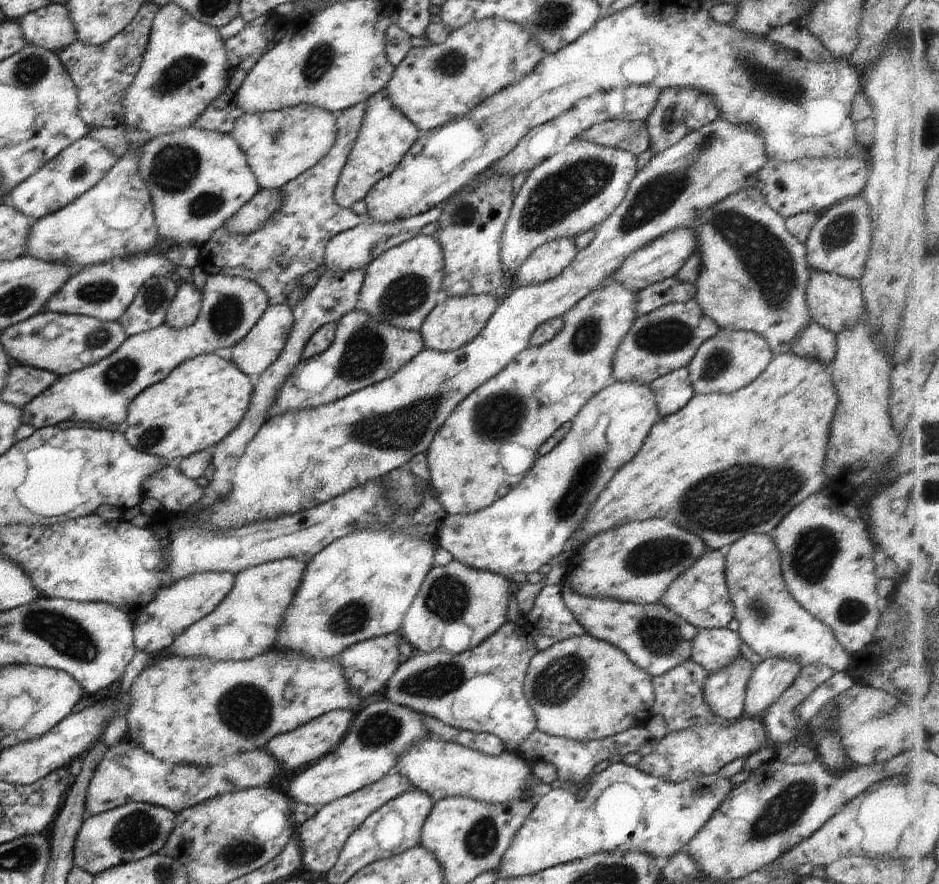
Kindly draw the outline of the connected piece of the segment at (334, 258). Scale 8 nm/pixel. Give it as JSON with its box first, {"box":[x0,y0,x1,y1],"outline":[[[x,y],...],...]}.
{"box":[324,198,448,272],"outline":[[[448,198],[445,202],[434,206],[430,211],[410,216],[403,220],[394,220],[394,222],[374,222],[372,218],[368,218],[367,222],[361,223],[355,228],[346,230],[337,236],[334,236],[328,244],[324,252],[324,263],[327,270],[338,270],[338,272],[348,272],[348,270],[358,270],[368,266],[372,260],[381,256],[384,252],[395,248],[407,242],[410,238],[420,235],[420,232],[428,225],[439,221],[444,212],[444,206],[448,204]]]}

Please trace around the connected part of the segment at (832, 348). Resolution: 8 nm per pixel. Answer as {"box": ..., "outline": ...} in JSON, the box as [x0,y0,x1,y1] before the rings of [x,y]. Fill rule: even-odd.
{"box":[790,321,837,364],"outline":[[[811,321],[792,342],[790,346],[793,354],[816,358],[822,364],[832,363],[837,354],[836,337],[830,330],[822,328],[820,324]]]}

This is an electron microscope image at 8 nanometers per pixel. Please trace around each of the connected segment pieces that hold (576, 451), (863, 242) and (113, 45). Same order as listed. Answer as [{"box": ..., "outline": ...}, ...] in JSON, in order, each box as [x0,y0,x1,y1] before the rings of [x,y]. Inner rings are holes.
[{"box":[437,380,662,580],"outline":[[[618,380],[612,381],[612,384],[610,384],[609,386],[607,385],[606,388],[604,388],[603,390],[600,390],[600,392],[598,392],[598,394],[596,394],[595,396],[592,396],[590,398],[590,400],[588,400],[586,402],[586,404],[584,404],[584,407],[580,410],[580,412],[578,412],[578,415],[571,421],[572,428],[570,428],[570,432],[568,432],[568,434],[566,434],[566,436],[564,436],[564,438],[562,438],[562,441],[560,441],[559,444],[553,450],[550,450],[550,452],[548,452],[547,454],[539,455],[538,460],[536,460],[535,464],[531,466],[530,472],[526,472],[526,476],[524,476],[524,478],[522,478],[522,480],[520,480],[520,483],[518,484],[518,486],[516,486],[516,488],[514,488],[513,490],[510,490],[510,492],[508,492],[506,494],[506,496],[502,496],[502,498],[500,498],[500,500],[496,500],[496,502],[494,502],[494,504],[492,504],[491,506],[488,506],[487,508],[484,508],[483,510],[480,510],[479,512],[474,512],[473,514],[466,514],[466,515],[447,515],[446,518],[444,518],[444,521],[442,522],[442,528],[440,528],[440,533],[439,533],[437,545],[439,547],[441,547],[443,550],[450,552],[450,555],[457,562],[460,562],[461,564],[464,564],[465,566],[470,566],[471,568],[476,568],[476,570],[488,570],[489,572],[502,574],[508,580],[512,579],[512,576],[515,573],[522,573],[522,574],[526,574],[526,576],[528,576],[529,574],[534,573],[534,572],[535,573],[536,572],[544,572],[544,570],[546,570],[548,568],[548,564],[550,563],[552,558],[558,556],[561,552],[564,551],[566,542],[568,540],[571,540],[572,534],[574,534],[574,532],[576,532],[576,530],[578,530],[578,528],[580,528],[580,526],[582,526],[582,522],[584,522],[584,518],[586,518],[586,514],[590,514],[590,508],[593,508],[594,502],[596,502],[596,500],[598,500],[598,496],[600,496],[600,494],[602,494],[602,490],[604,490],[606,488],[606,486],[608,486],[608,484],[611,483],[612,478],[614,478],[614,474],[616,474],[616,472],[618,472],[618,470],[620,470],[620,468],[622,468],[622,466],[627,465],[628,462],[630,462],[630,460],[632,460],[632,458],[634,458],[634,456],[636,456],[636,454],[642,448],[642,444],[644,444],[644,440],[646,440],[646,436],[648,436],[648,434],[650,433],[652,426],[654,426],[654,424],[656,424],[656,422],[658,422],[658,420],[660,420],[661,417],[662,416],[659,412],[658,404],[657,404],[657,393],[652,392],[652,390],[650,390],[650,388],[648,388],[648,384],[636,384],[636,382],[631,382],[631,381],[627,381],[627,382],[618,382]],[[602,416],[606,416],[606,418],[608,418],[608,422],[604,422],[604,424],[602,424],[602,426],[604,426],[604,432],[602,432],[602,430],[598,430],[598,432],[596,432],[596,436],[594,436],[594,452],[586,452],[586,448],[584,448],[584,438],[586,438],[586,432],[590,432],[590,430],[594,430],[594,428],[596,428],[596,426],[598,426],[598,420],[600,420],[600,418],[602,418]]]},{"box":[805,194,872,280],"outline":[[[862,194],[849,197],[821,212],[818,221],[810,230],[805,246],[809,269],[834,272],[844,278],[859,280],[864,274],[865,263],[872,248],[870,208]]]},{"box":[60,2,160,130],"outline":[[[147,2],[140,8],[126,29],[106,44],[96,46],[75,41],[60,52],[60,63],[70,74],[78,92],[78,116],[89,130],[116,127],[124,123],[122,100],[126,96],[128,86],[134,82],[140,69],[150,32],[152,32],[152,24],[159,10],[160,8],[156,4]]]}]

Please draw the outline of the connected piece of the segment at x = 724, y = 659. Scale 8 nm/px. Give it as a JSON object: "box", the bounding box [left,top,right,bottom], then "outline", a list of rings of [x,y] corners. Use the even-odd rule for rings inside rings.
{"box":[690,628,740,673],"outline":[[[728,628],[699,629],[692,640],[690,659],[708,673],[730,666],[740,655],[740,636]]]}

